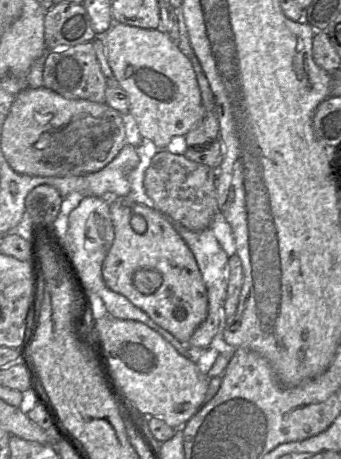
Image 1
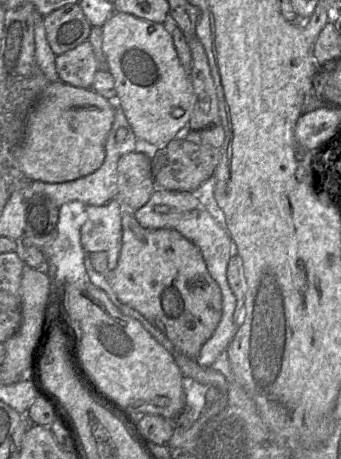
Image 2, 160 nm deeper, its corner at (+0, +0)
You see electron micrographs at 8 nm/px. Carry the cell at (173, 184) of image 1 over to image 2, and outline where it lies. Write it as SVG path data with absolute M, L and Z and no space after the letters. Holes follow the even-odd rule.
M183 135L177 136L161 148L152 158L152 174L157 189L178 192L196 192L213 177L219 164L221 150L210 145L198 145Z

